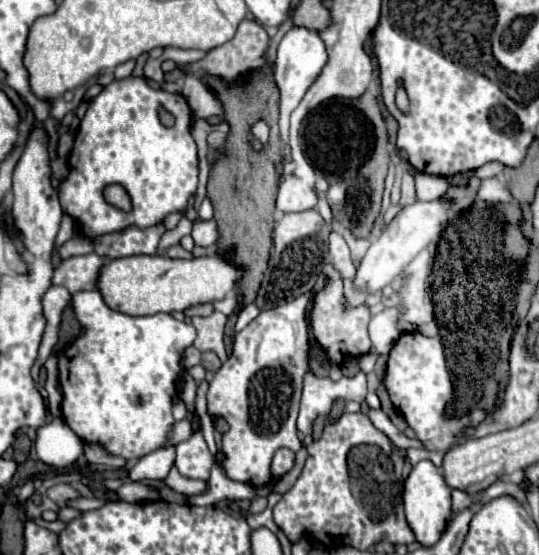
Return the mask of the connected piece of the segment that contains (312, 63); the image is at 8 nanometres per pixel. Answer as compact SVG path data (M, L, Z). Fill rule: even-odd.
M292 26L286 32L286 36L282 38L280 46L278 46L278 56L276 56L276 64L274 64L274 80L276 80L276 84L280 88L278 124L281 138L285 144L286 157L291 157L289 145L290 114L300 104L306 90L320 76L326 62L328 62L328 52L326 52L326 44L320 38L318 30L310 30L310 28L304 28L304 26Z

